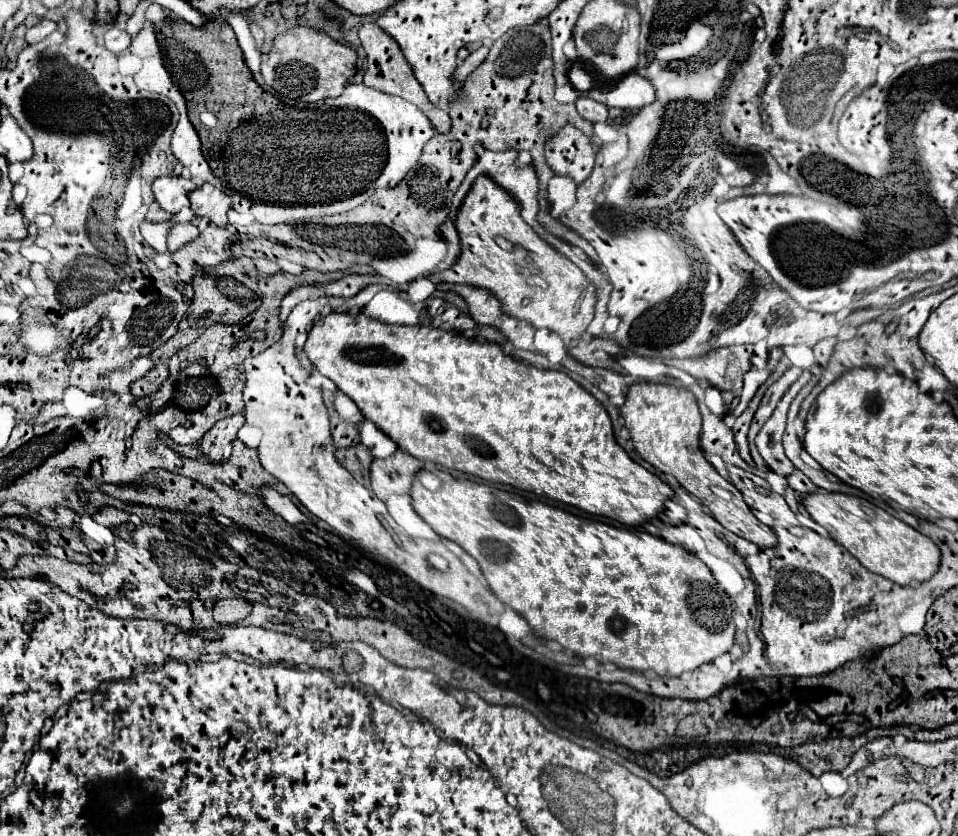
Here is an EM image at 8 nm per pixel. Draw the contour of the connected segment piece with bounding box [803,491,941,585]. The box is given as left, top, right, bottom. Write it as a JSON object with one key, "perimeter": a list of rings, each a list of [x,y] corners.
{"perimeter":[[[809,493],[803,499],[803,505],[813,521],[825,527],[839,545],[843,545],[863,567],[883,575],[899,585],[919,585],[929,581],[939,569],[941,553],[939,547],[907,523],[879,509],[871,501],[865,501],[855,495],[843,493]]]}

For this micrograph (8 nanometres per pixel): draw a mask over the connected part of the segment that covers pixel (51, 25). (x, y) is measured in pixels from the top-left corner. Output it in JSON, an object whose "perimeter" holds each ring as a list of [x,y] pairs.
{"perimeter":[[[41,19],[37,25],[33,25],[31,29],[27,29],[25,40],[27,43],[37,43],[41,39],[45,39],[51,31],[57,29],[57,23],[51,19]]]}

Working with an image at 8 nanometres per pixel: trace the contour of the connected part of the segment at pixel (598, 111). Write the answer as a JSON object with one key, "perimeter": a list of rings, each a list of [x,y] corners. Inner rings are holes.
{"perimeter":[[[579,97],[577,99],[577,111],[581,113],[583,119],[591,121],[591,123],[601,123],[607,121],[607,107],[589,99],[589,97]]]}

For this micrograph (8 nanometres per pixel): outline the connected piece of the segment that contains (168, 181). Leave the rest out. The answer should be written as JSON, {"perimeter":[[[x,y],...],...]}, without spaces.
{"perimeter":[[[159,177],[153,181],[153,193],[161,209],[167,213],[179,213],[183,207],[189,205],[187,191],[179,177]]]}

